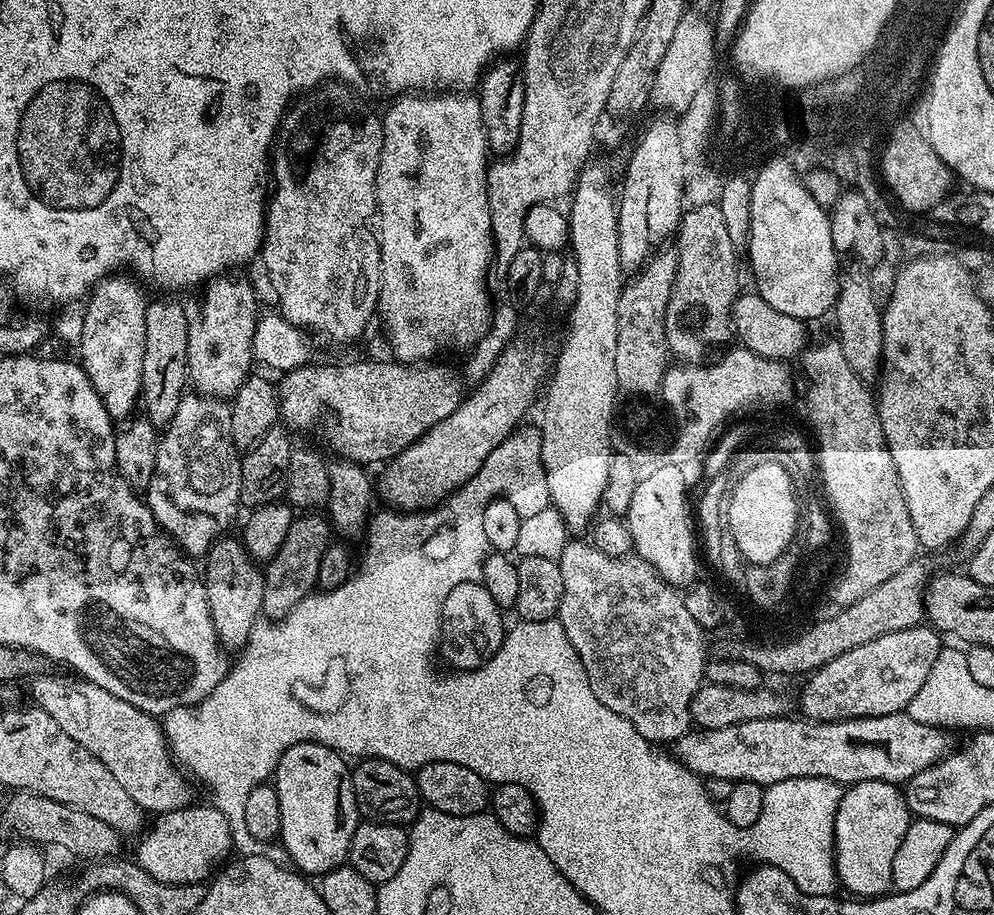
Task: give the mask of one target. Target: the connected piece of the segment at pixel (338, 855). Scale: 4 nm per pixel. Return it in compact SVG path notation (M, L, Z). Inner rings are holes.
M301 740L290 745L276 763L274 787L282 810L278 840L284 843L291 863L312 878L341 867L358 823L349 761L327 744Z

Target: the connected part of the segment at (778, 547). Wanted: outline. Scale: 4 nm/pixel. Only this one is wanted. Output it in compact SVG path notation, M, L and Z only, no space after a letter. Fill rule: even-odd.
M768 460L754 465L740 481L735 481L729 508L730 533L749 565L767 565L779 559L796 536L797 519L798 496L785 465Z

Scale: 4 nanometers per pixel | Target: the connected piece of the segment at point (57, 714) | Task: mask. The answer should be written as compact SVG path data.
M44 675L33 677L29 683L33 703L50 715L64 734L94 754L145 813L172 813L193 803L189 781L174 763L157 717L138 710L138 706L130 706L130 702L122 702L122 698L114 698L114 694L83 678Z

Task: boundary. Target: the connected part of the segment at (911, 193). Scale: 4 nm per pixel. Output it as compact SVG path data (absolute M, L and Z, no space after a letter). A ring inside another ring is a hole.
M905 129L904 132L896 132L888 155L879 158L878 164L884 167L884 180L896 195L897 202L912 212L927 213L943 196L953 191L954 173L942 158L938 158L938 154L934 154L923 131L915 133L912 129Z

